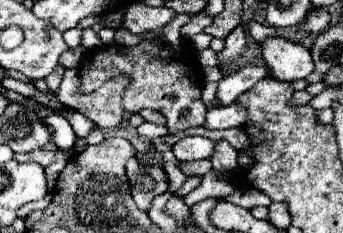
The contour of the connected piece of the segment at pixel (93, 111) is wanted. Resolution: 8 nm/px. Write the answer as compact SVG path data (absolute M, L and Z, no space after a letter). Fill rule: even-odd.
M72 68L72 70L64 72L58 100L64 106L70 106L72 110L90 118L96 126L110 130L110 128L116 128L124 118L122 96L124 96L126 86L128 86L128 78L116 76L108 82L104 82L92 94L80 94L78 92L78 88L80 88L78 72Z

